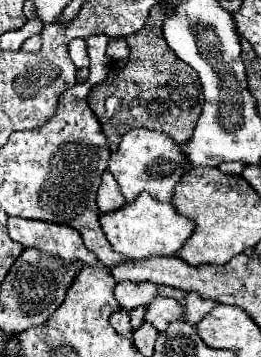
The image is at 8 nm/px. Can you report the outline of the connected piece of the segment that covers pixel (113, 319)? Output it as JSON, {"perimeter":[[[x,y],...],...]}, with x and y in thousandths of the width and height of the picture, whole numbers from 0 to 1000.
{"perimeter":[[[452,866],[444,877],[421,882],[421,910],[475,944],[498,950],[498,933],[506,933],[506,916],[498,916],[498,888],[490,888],[490,871],[475,866]]]}

